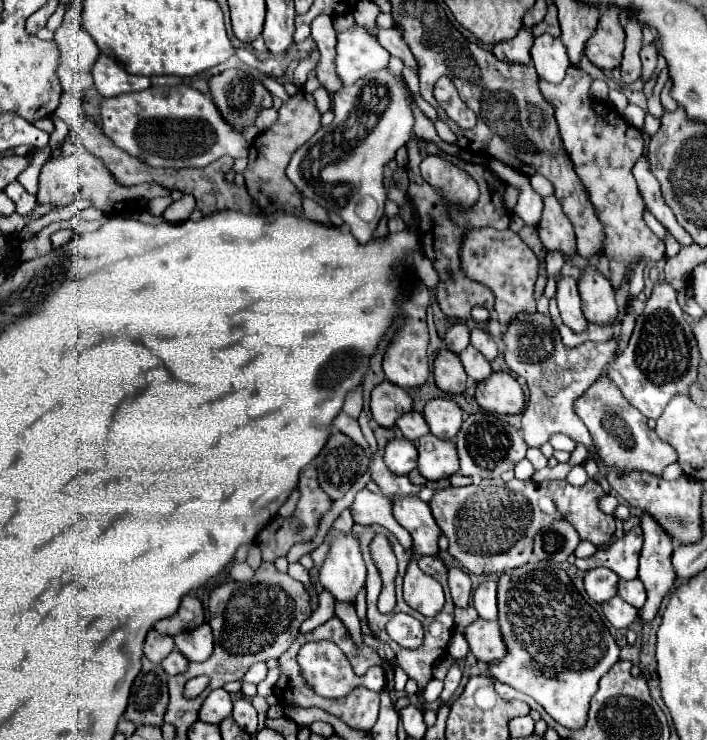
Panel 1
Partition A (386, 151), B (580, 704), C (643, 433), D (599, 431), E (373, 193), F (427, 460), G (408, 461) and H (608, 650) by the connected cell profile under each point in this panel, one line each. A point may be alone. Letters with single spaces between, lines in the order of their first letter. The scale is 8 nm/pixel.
A E
B H
C D
F
G

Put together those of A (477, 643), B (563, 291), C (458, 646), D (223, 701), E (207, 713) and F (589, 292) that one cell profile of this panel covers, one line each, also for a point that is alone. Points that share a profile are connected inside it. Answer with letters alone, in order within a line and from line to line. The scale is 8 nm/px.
A
B
C
D E
F

